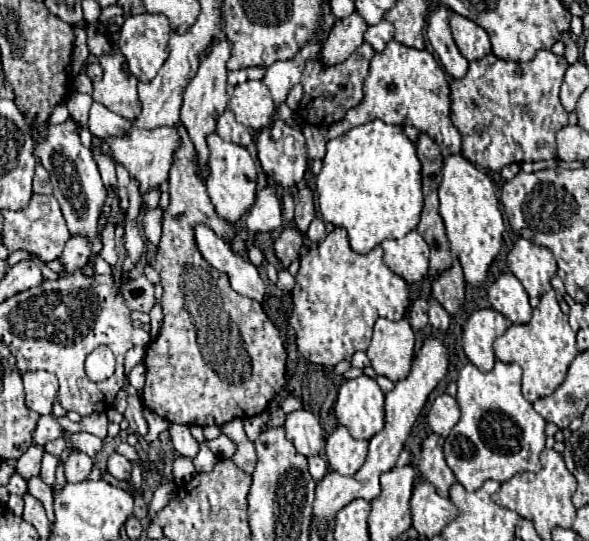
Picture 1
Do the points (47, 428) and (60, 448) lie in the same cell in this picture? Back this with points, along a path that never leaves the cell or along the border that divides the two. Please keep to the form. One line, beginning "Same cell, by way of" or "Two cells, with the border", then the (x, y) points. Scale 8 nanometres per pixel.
Two cells, with the border (43, 447), (48, 442), (56, 440), (56, 438), (64, 437)

